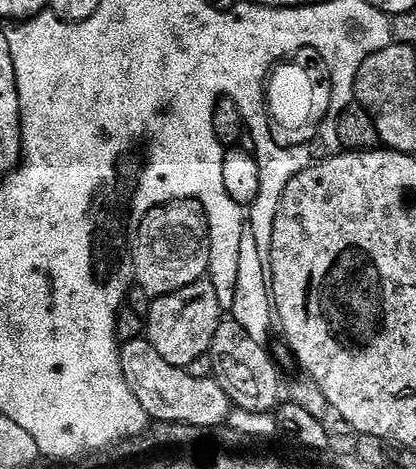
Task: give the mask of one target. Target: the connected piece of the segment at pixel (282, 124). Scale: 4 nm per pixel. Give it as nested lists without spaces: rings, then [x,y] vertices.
[[[294,52],[276,54],[272,66],[264,69],[264,78],[260,78],[260,102],[264,114],[264,131],[276,150],[305,150],[310,148],[318,152],[320,158],[331,158],[337,153],[338,143],[330,131],[338,124],[338,112],[332,111],[332,102],[336,99],[336,82],[332,75],[332,66],[328,58],[318,52]]]

